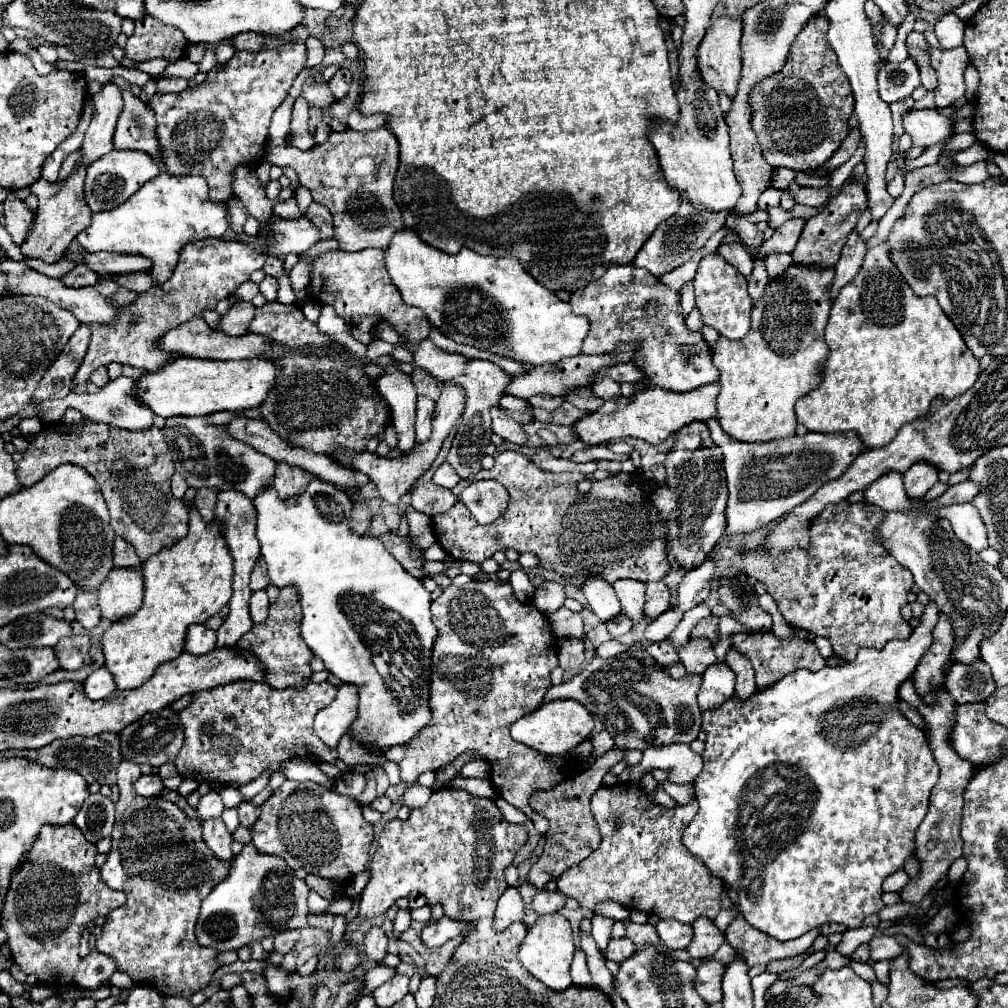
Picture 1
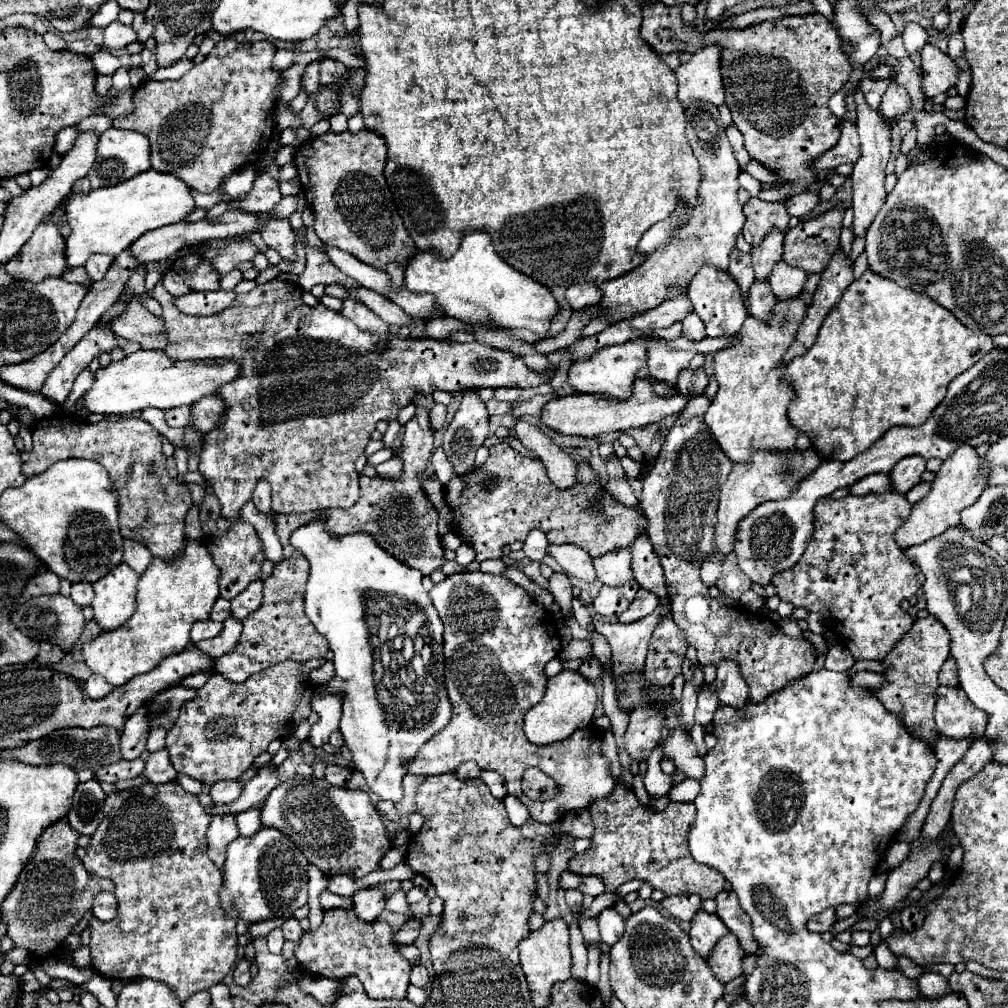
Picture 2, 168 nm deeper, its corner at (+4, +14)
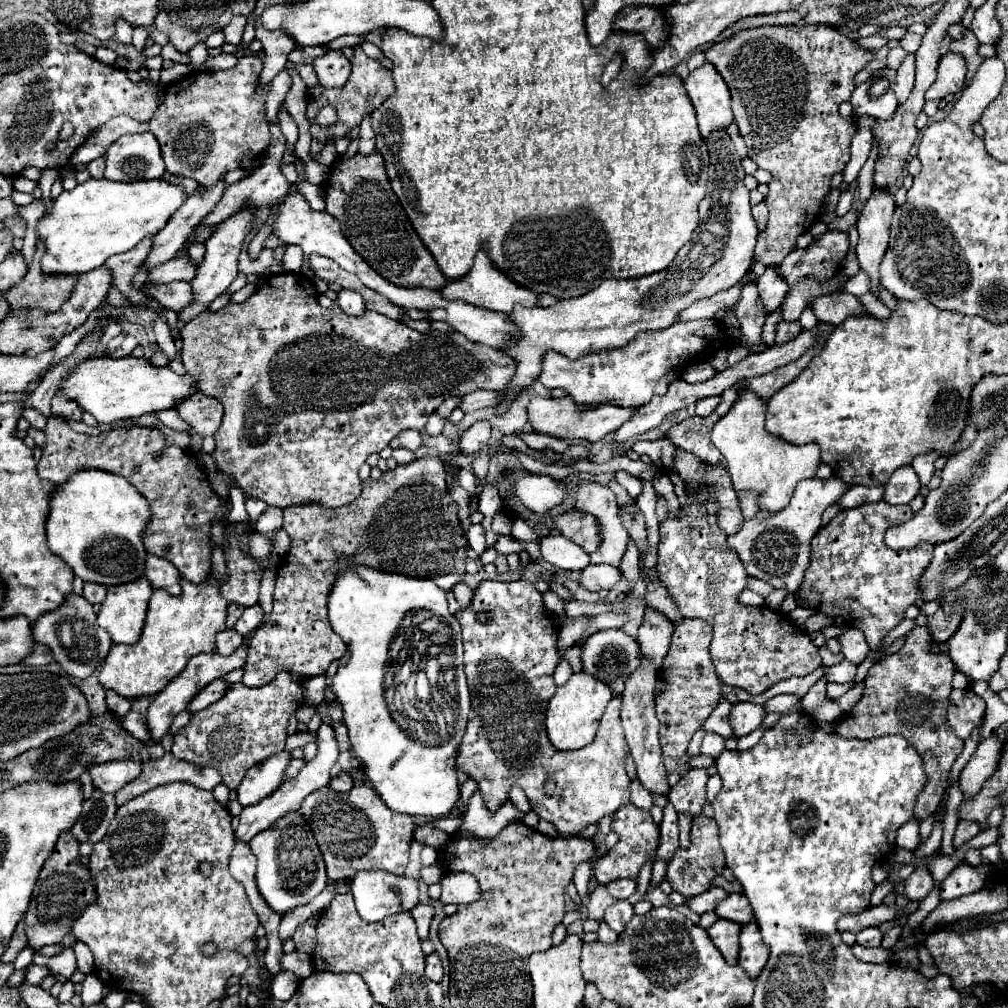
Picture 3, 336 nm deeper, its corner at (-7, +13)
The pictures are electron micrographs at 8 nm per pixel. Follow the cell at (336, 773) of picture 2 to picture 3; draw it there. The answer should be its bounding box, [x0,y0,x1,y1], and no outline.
[329,773,353,791]

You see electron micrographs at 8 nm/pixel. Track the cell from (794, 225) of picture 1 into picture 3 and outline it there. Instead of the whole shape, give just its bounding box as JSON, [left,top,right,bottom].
[757,265,789,313]

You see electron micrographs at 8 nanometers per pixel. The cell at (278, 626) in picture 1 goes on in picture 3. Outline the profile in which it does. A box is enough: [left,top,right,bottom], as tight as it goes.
[241,455,467,687]

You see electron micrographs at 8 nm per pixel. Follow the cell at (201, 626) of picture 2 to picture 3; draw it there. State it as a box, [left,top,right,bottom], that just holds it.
[217,629,243,655]

